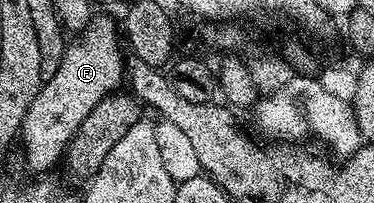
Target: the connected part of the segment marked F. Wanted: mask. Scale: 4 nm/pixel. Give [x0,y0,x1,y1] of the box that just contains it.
[19,16,127,169]

